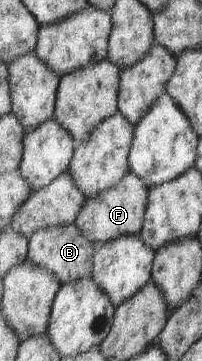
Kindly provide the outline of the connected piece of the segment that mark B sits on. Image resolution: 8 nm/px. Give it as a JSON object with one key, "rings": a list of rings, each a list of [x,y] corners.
{"rings":[[[76,224],[44,228],[29,239],[29,261],[40,268],[46,268],[52,274],[56,274],[60,280],[60,286],[68,284],[72,280],[80,280],[80,278],[90,276],[93,273],[95,244],[92,244],[92,241],[84,236]]]}

